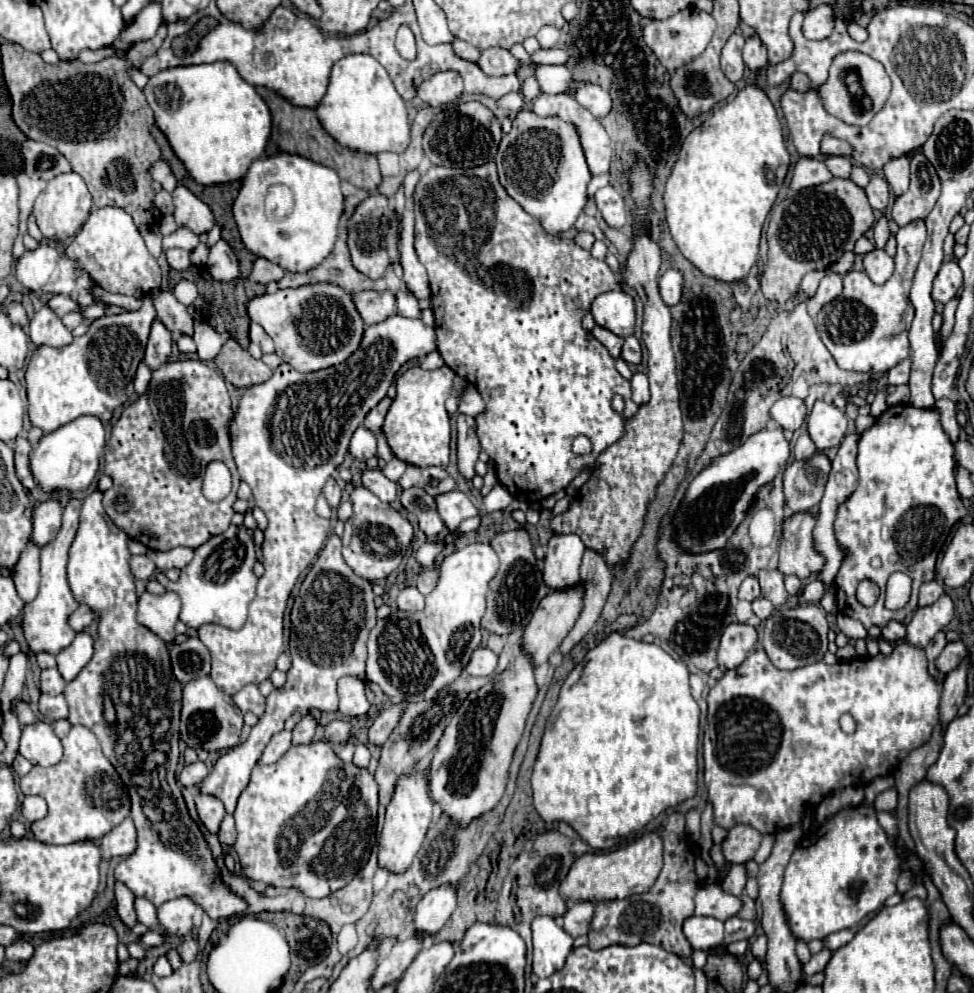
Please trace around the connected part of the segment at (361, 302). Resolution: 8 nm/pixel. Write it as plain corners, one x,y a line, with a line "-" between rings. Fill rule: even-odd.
360,291
354,295
354,303
366,325
382,323
396,313
396,297
390,291

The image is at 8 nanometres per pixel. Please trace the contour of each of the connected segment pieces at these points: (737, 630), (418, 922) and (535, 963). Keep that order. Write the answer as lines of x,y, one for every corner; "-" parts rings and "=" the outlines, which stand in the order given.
730,623
720,639
718,647
718,665
722,669
734,669
738,667
748,653
754,649
758,639
758,633
750,625
740,625
740,623
=
444,883
430,889
428,893
424,893
416,907
414,927
426,929
426,935
436,935
456,909
456,899
458,893
454,883
=
536,917
532,921
532,941
532,969
538,977
550,977
564,967
564,961
572,951
572,937
558,927
552,917

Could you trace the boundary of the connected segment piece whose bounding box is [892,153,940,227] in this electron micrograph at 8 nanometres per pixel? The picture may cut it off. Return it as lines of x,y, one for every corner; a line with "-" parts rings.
914,153
910,159
910,187
900,195
892,209
892,219
898,227
908,225
914,219
926,219
940,197
940,179
922,153

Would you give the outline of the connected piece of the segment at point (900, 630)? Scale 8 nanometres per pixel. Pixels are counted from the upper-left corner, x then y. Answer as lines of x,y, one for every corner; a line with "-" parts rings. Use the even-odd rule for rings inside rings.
890,621
890,623
882,629
882,637
884,637
886,641
890,641
890,643
896,643
896,641
904,639
904,635
906,635
906,625
900,623
900,621

